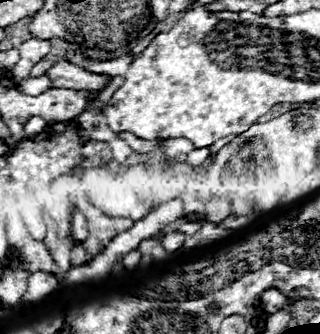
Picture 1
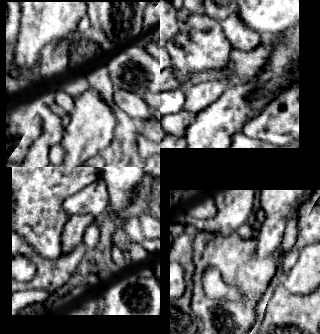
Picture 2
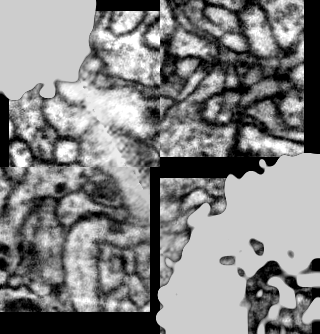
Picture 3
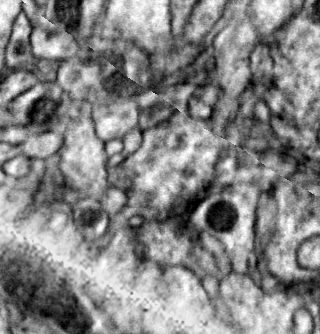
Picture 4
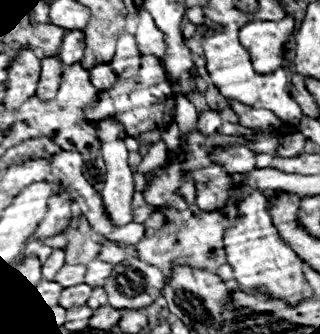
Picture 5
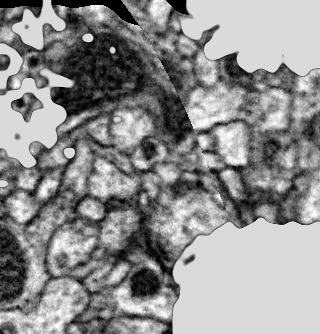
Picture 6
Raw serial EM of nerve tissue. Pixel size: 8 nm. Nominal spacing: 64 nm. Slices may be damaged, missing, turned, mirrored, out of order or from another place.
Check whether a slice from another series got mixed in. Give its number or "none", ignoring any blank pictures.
1

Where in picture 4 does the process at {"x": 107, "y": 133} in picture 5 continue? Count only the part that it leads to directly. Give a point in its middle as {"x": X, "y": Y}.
{"x": 84, "y": 162}

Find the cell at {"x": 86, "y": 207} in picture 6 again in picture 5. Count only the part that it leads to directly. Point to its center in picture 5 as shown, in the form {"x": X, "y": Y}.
{"x": 102, "y": 76}

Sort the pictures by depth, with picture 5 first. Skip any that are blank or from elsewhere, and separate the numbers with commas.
5, 3, 2, 4, 6

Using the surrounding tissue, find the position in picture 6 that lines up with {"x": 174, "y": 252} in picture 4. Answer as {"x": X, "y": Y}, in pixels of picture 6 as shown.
{"x": 111, "y": 236}

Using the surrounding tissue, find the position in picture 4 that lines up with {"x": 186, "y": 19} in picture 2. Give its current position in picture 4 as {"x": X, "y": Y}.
{"x": 127, "y": 238}

